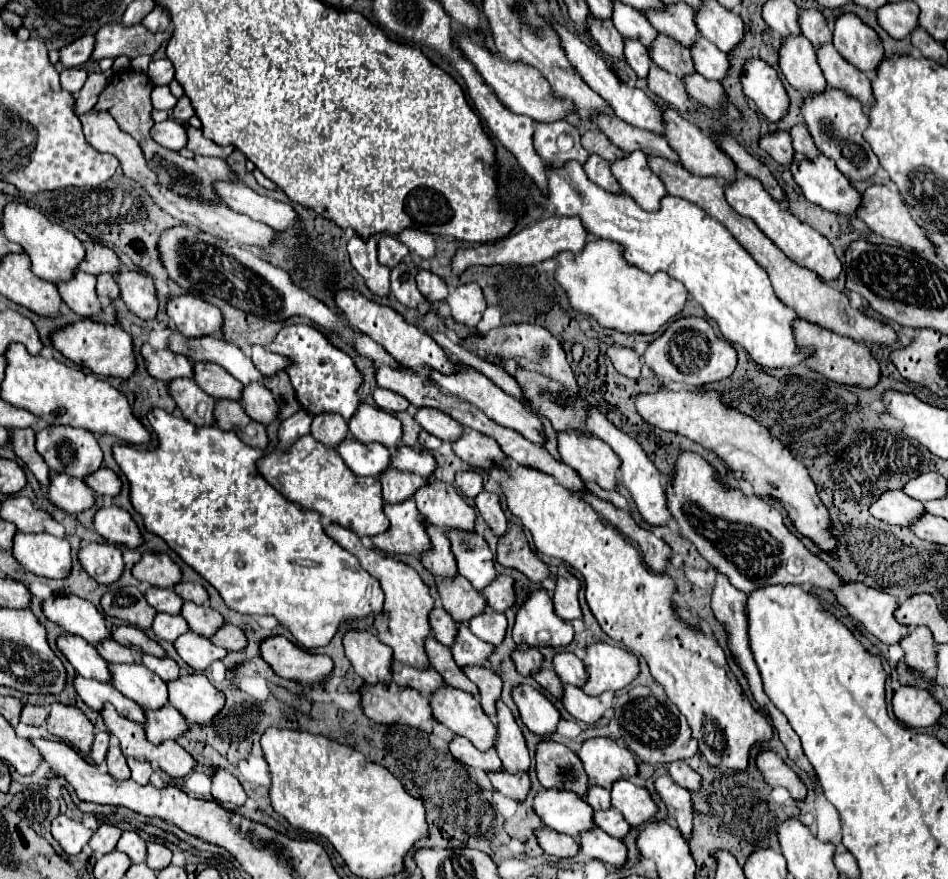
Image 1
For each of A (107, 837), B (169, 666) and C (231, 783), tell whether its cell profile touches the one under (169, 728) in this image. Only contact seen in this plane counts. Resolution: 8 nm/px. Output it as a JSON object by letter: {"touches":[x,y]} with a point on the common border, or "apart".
{"A":"apart","B":"apart","C":"apart"}

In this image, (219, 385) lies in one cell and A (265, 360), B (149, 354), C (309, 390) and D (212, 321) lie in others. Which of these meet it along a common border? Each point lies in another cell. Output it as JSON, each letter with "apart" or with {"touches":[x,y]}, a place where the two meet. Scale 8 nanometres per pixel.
{"A":"apart","B":{"touches":[193,371]},"C":"apart","D":"apart"}

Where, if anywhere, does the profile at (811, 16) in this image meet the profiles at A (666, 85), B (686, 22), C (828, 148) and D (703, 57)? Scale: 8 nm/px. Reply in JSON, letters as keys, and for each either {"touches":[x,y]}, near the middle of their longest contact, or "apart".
{"A":"apart","B":"apart","C":"apart","D":"apart"}

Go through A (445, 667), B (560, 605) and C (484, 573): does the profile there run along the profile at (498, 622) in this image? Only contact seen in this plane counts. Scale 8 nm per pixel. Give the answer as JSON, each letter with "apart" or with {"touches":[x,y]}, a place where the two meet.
{"A":"apart","B":"apart","C":"apart"}

